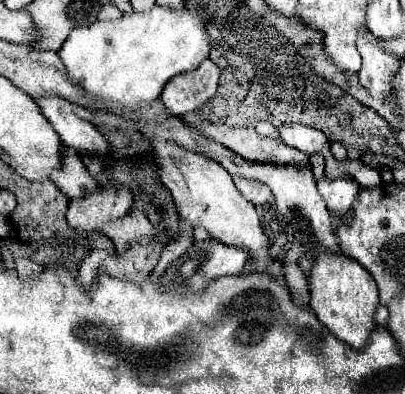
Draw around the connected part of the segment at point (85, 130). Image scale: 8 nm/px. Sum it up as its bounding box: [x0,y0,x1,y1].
[37,96,111,158]

